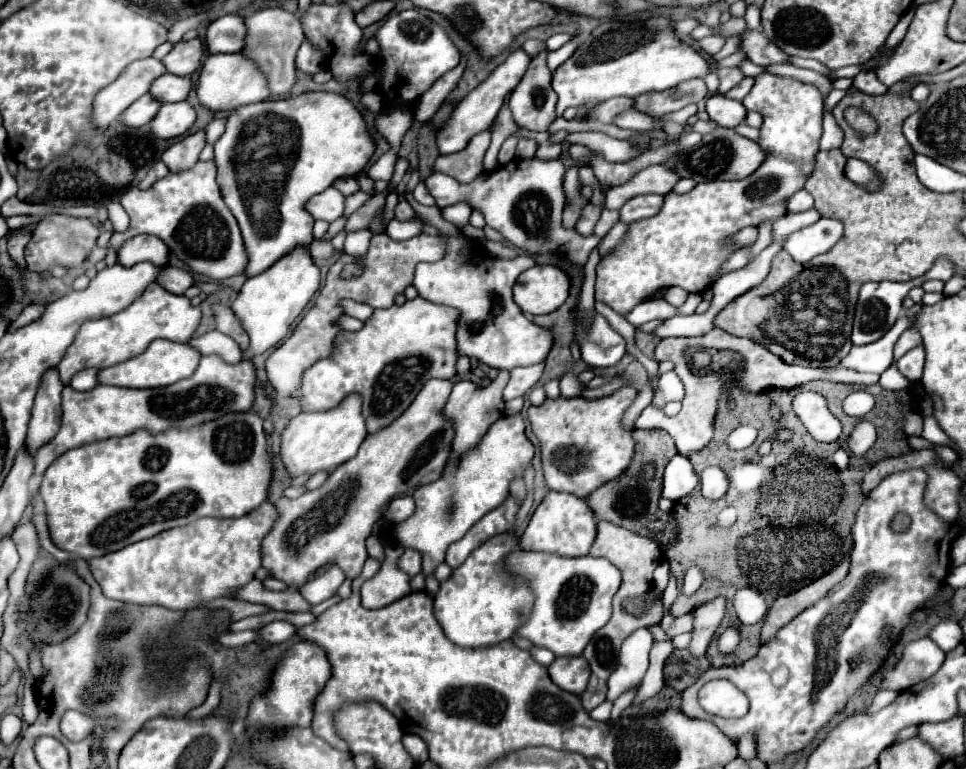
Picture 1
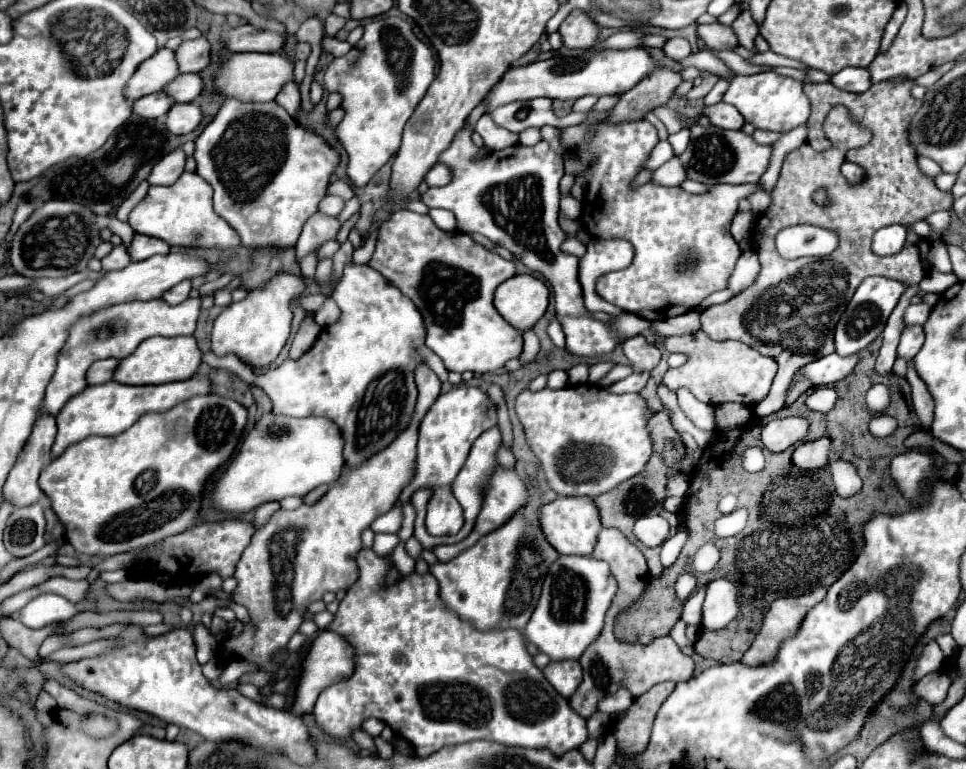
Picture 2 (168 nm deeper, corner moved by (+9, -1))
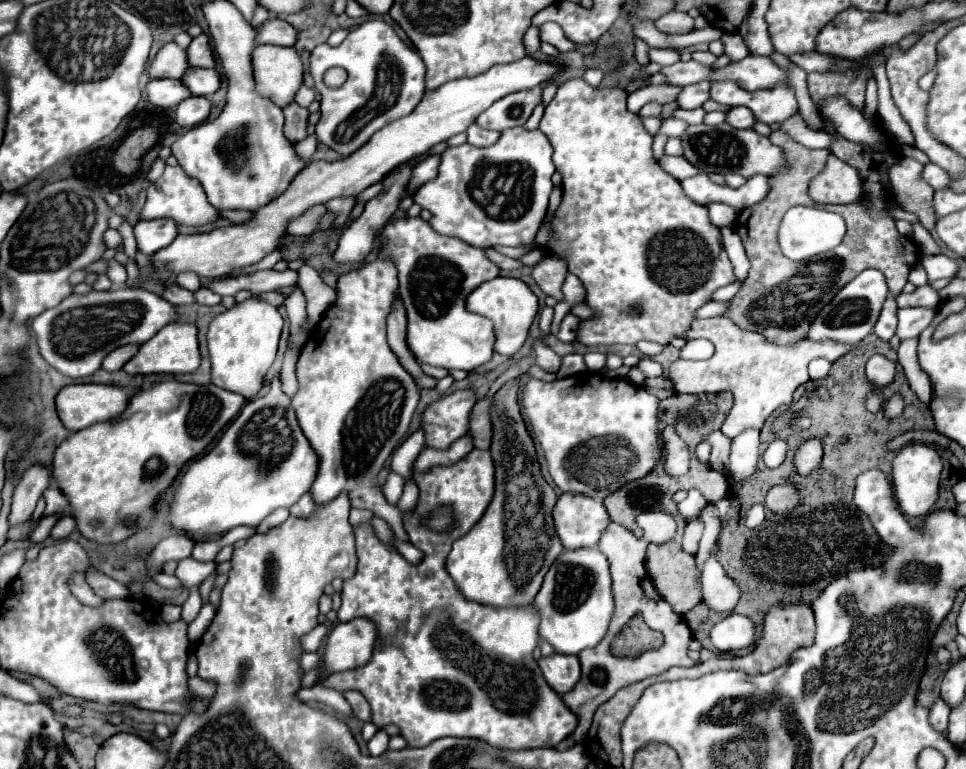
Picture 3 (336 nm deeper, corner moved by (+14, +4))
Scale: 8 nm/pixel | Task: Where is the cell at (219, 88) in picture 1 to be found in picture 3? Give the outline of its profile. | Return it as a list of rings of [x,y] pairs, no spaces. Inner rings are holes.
[[[262,44],[252,54],[256,90],[270,98],[276,106],[292,104],[298,88],[304,82],[304,66],[296,48]]]

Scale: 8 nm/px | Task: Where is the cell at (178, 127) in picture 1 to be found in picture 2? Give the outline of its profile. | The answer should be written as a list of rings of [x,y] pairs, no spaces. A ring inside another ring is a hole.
[[[175,103],[165,115],[165,125],[173,135],[191,133],[201,121],[201,109],[197,103]]]

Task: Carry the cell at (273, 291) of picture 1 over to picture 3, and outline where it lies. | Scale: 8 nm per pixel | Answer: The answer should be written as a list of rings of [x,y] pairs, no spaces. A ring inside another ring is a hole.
[[[250,298],[226,310],[224,314],[216,316],[210,322],[210,330],[208,330],[212,384],[230,392],[238,392],[246,396],[246,400],[256,396],[262,388],[268,368],[276,360],[282,324],[284,320],[280,312],[258,298]]]

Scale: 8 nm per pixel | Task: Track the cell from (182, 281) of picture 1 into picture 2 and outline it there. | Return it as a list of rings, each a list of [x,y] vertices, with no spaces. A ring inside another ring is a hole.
[[[181,281],[181,283],[173,285],[173,289],[169,289],[169,293],[163,295],[163,299],[169,305],[179,305],[189,297],[189,291],[191,291],[191,281]]]

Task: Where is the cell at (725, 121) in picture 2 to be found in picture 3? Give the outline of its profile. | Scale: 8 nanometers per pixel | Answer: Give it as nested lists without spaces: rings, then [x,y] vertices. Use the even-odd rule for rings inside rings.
[[[736,106],[728,112],[728,124],[734,128],[752,128],[756,124],[756,118],[748,108]]]

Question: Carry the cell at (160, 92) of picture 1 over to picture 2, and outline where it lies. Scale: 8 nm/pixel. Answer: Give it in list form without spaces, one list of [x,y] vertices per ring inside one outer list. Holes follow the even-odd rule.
[[[197,73],[177,75],[169,85],[165,85],[163,91],[167,91],[169,97],[173,97],[173,101],[177,103],[191,103],[201,95],[203,81]]]

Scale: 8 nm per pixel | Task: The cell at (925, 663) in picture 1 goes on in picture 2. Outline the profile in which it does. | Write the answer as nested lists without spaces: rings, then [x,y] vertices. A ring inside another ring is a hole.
[[[929,641],[923,647],[923,651],[921,651],[919,659],[917,659],[917,665],[915,665],[915,671],[913,671],[913,679],[919,681],[919,679],[923,679],[929,673],[939,671],[943,665],[945,665],[943,651],[939,649],[939,645],[935,641]]]

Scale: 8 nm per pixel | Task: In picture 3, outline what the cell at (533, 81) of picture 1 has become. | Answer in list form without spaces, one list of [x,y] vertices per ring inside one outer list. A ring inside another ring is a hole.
[[[532,88],[532,90],[520,90],[512,92],[500,100],[496,100],[488,110],[484,110],[482,116],[478,116],[476,124],[486,130],[508,130],[514,126],[526,124],[530,118],[534,106],[542,100],[542,88]]]

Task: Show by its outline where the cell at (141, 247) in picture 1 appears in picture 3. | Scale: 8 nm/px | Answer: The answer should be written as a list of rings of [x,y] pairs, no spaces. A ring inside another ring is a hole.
[[[142,220],[134,228],[138,250],[152,256],[154,252],[166,248],[172,244],[172,240],[178,236],[178,226],[174,220]]]

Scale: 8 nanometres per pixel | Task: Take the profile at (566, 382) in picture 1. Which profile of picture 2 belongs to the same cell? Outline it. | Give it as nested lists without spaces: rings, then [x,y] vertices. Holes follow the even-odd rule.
[[[575,365],[567,371],[567,385],[583,385],[587,383],[587,365]]]

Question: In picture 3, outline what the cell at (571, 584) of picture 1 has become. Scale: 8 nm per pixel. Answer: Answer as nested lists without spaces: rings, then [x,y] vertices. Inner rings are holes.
[[[598,548],[564,550],[550,566],[534,606],[542,614],[540,636],[550,642],[558,654],[578,654],[584,648],[594,648],[604,638],[614,614],[612,578],[606,556]]]

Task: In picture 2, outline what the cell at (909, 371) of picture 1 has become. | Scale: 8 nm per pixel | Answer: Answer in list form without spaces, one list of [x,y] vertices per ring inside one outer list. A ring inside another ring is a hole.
[[[915,325],[915,327],[905,329],[905,333],[901,335],[901,343],[899,343],[899,347],[897,347],[897,357],[905,359],[905,361],[911,361],[911,359],[919,353],[923,341],[925,341],[923,327]]]

